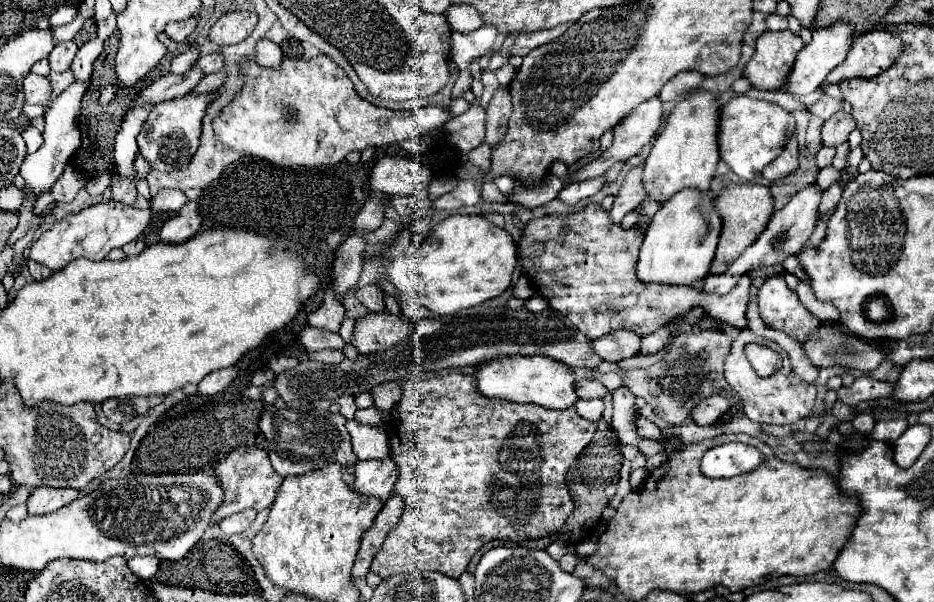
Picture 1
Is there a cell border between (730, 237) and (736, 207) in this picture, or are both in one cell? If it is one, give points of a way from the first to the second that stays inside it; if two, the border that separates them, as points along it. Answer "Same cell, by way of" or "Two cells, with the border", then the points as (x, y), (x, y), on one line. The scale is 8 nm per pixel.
Same cell, by way of (732, 222)

